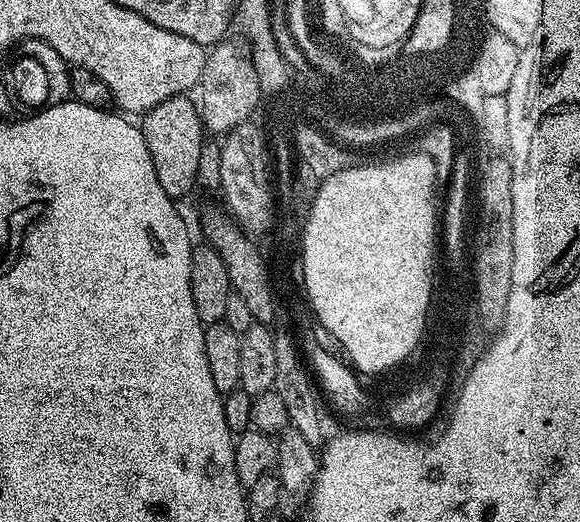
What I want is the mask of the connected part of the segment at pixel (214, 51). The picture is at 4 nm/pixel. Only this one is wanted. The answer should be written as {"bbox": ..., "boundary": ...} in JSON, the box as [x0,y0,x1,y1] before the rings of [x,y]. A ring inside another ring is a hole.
{"bbox":[194,43,262,134],"boundary":[[[228,43],[211,45],[204,57],[204,69],[194,92],[201,125],[212,134],[224,134],[229,128],[245,123],[251,117],[248,115],[262,104],[262,76],[252,68],[249,57],[240,53],[238,45]]]}

